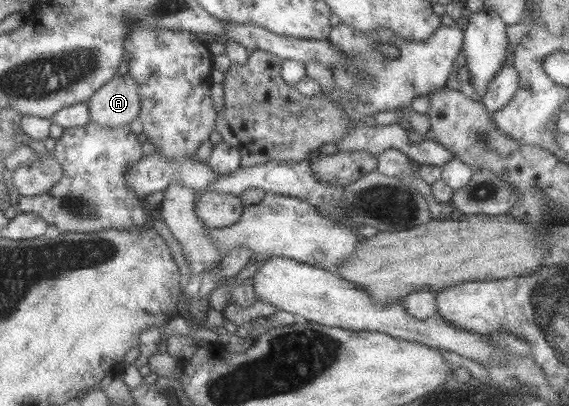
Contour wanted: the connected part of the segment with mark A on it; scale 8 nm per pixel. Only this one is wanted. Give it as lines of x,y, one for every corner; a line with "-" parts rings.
128,72
117,74
90,99
91,122
119,128
133,123
143,109
139,84

